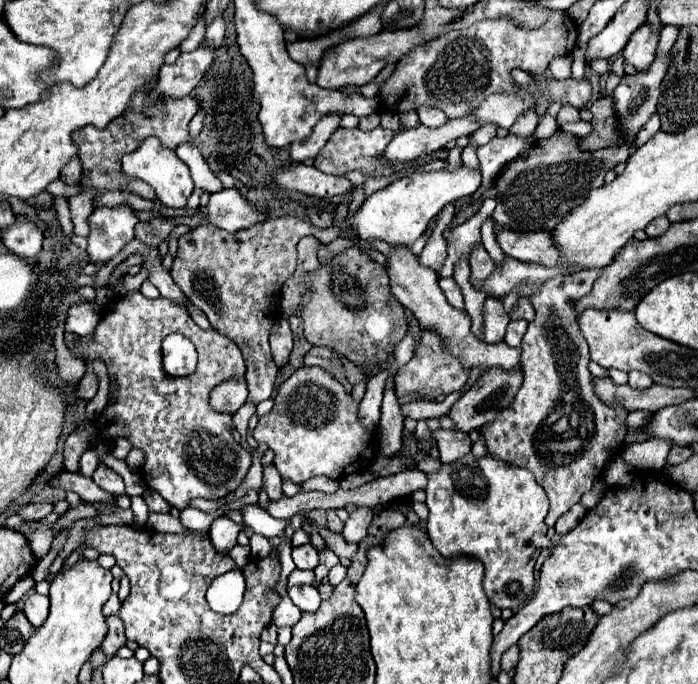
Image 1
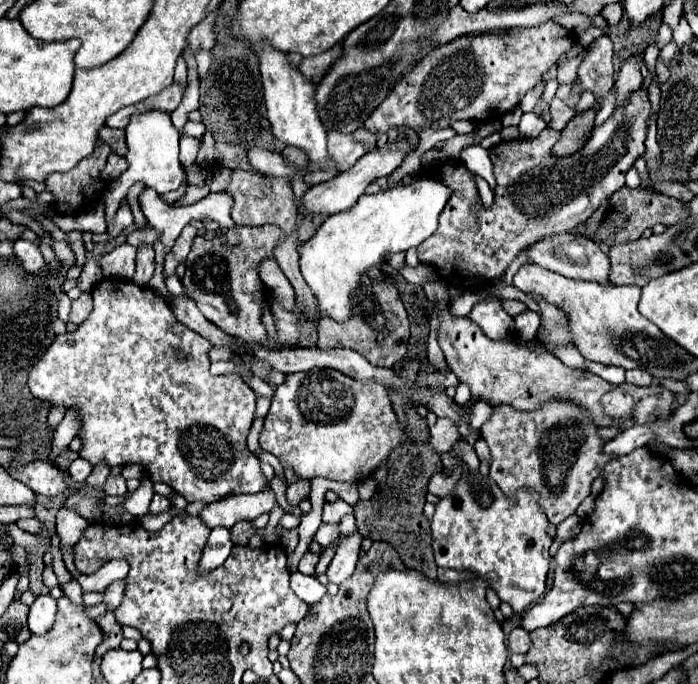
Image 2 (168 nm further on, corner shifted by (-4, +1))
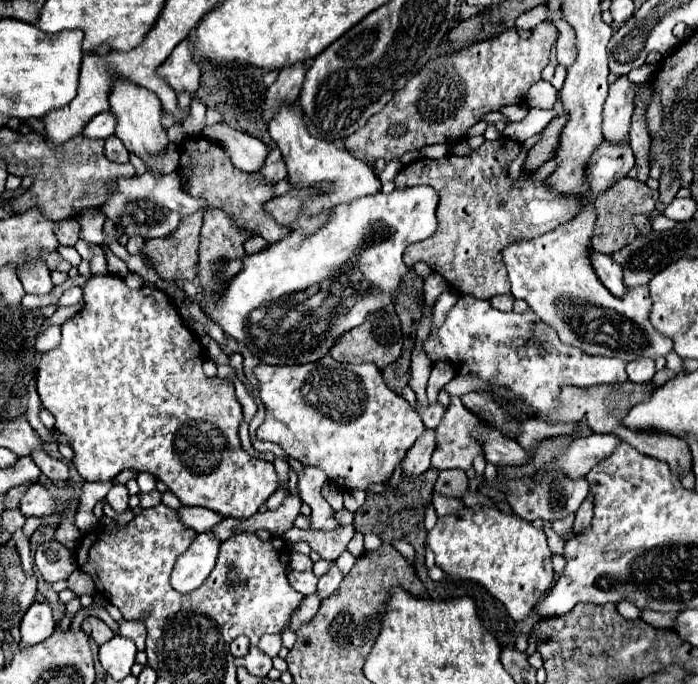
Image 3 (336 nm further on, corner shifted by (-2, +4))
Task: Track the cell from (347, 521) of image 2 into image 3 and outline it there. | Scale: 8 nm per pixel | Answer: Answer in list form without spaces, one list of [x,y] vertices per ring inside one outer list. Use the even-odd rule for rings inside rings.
[[[345,524],[345,526],[339,526],[335,530],[299,530],[299,528],[291,528],[287,532],[287,538],[301,538],[323,560],[337,560],[343,554],[343,550],[347,548],[353,534],[355,534],[353,524]]]

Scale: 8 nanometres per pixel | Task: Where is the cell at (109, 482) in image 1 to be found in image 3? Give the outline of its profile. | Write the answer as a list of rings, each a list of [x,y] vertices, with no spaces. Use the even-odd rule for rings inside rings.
[[[115,484],[115,486],[109,490],[109,494],[107,494],[107,502],[109,502],[109,506],[111,506],[113,510],[117,510],[117,512],[127,510],[127,502],[129,502],[129,492],[127,492],[127,488],[125,488],[123,484]]]

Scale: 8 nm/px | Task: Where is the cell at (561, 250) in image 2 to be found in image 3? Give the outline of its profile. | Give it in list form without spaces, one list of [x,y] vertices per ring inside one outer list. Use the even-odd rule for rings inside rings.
[[[589,250],[589,260],[591,260],[593,270],[595,270],[597,278],[601,280],[601,284],[613,296],[623,296],[627,288],[623,286],[623,270],[621,270],[621,266],[611,256],[601,254],[601,252],[593,252],[593,250]]]

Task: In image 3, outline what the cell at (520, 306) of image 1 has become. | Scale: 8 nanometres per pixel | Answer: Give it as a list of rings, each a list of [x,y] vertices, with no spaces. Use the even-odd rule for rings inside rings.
[[[501,294],[501,296],[493,296],[489,302],[493,308],[501,310],[501,312],[511,312],[513,310],[513,296],[511,294]]]

